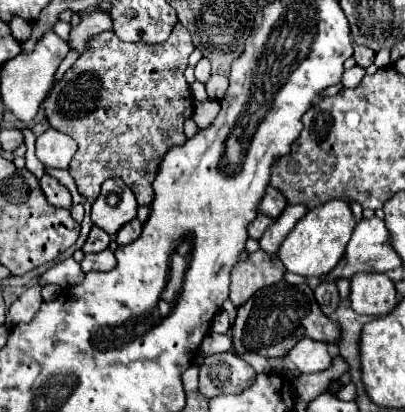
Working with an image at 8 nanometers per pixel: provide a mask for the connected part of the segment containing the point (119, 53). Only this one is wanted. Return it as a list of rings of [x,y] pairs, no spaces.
[[[180,22],[174,26],[168,40],[160,44],[146,44],[142,40],[122,42],[114,32],[108,30],[92,36],[86,42],[82,56],[74,62],[72,68],[66,70],[62,80],[48,94],[42,106],[50,126],[72,136],[78,144],[78,152],[74,154],[68,172],[76,180],[78,192],[88,202],[94,202],[98,198],[100,186],[108,178],[122,178],[134,190],[134,196],[142,206],[148,206],[154,200],[152,180],[156,176],[158,164],[174,144],[184,144],[186,136],[182,132],[182,124],[194,112],[192,92],[184,78],[192,50],[194,44],[190,32]]]

